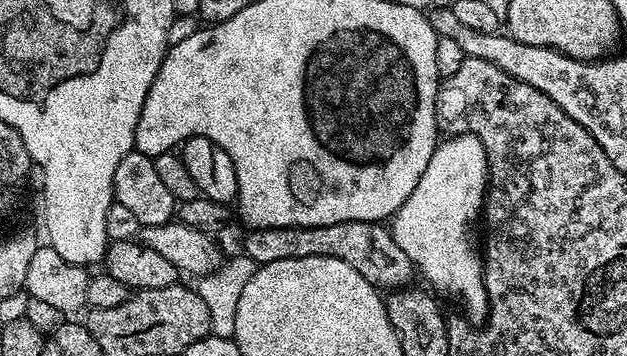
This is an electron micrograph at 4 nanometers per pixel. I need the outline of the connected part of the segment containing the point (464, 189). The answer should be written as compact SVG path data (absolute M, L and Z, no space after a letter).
M456 133L443 140L436 144L429 167L413 187L413 195L390 218L389 228L397 247L409 255L418 276L423 276L436 294L448 293L459 301L462 316L468 321L483 323L489 306L483 282L481 237L475 234L475 224L480 224L485 204L487 156L481 139L472 133Z

